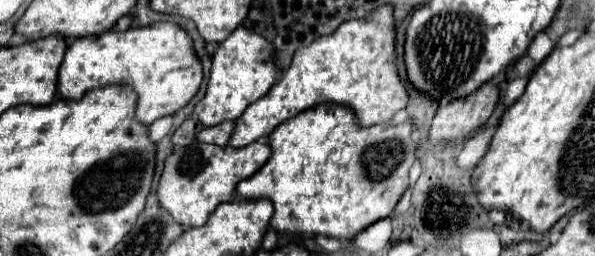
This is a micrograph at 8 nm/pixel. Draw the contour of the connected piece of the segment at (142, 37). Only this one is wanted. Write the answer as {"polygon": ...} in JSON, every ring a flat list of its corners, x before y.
{"polygon":[[160,21,148,27,126,31,110,29,100,37,76,39,68,47,60,65,58,95,62,99,72,99,72,95,82,95,94,87,126,83,138,93,136,117,150,125,156,119,174,115,178,109,182,109,198,93,202,77,202,63,194,51,190,35,176,23]]}

